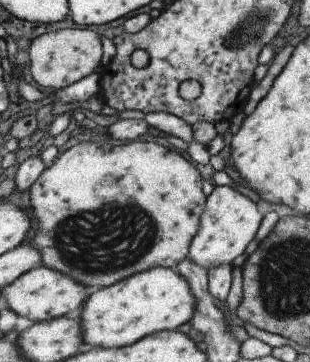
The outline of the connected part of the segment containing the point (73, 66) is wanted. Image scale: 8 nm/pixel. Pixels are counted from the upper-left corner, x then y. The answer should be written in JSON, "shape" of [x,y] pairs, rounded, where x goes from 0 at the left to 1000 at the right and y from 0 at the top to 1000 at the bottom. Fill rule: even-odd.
{"shape":[[[229,77],[229,83],[184,83],[113,102],[94,124],[87,149],[103,218],[126,238],[184,251],[274,215],[313,188],[326,166],[326,122],[319,122],[319,102],[300,86]]]}

